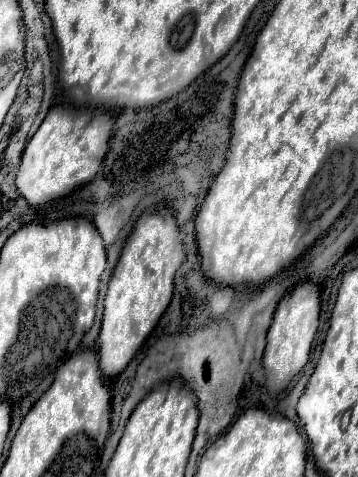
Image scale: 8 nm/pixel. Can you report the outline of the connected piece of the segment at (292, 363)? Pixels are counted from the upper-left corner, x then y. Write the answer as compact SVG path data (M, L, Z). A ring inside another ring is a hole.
M302 282L294 286L278 302L272 326L268 330L268 344L266 344L264 358L262 358L262 364L266 370L266 386L270 394L282 392L288 386L288 382L308 362L310 346L318 330L318 316L320 316L320 290L312 282Z

